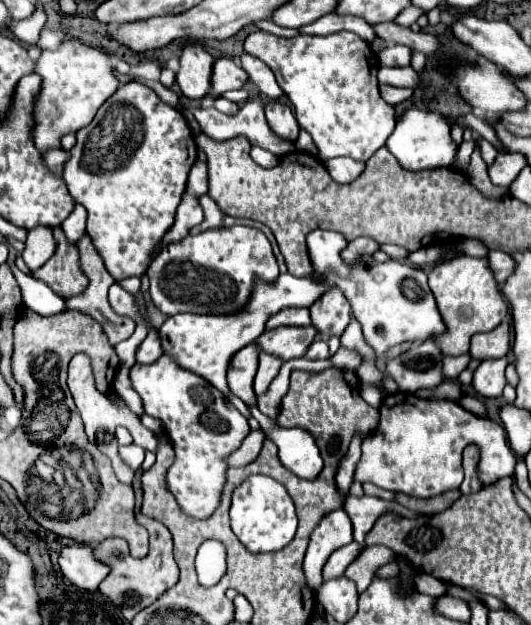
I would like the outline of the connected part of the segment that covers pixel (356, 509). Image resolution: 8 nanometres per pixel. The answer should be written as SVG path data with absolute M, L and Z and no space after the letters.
M348 495L346 503L344 503L344 511L348 513L348 517L352 519L354 525L354 541L358 541L364 547L366 533L372 529L374 521L384 515L384 513L398 513L402 517L420 517L420 513L412 513L412 509L404 509L400 503L396 501L384 501L378 497L370 497L370 495L362 495L362 497L354 497Z

